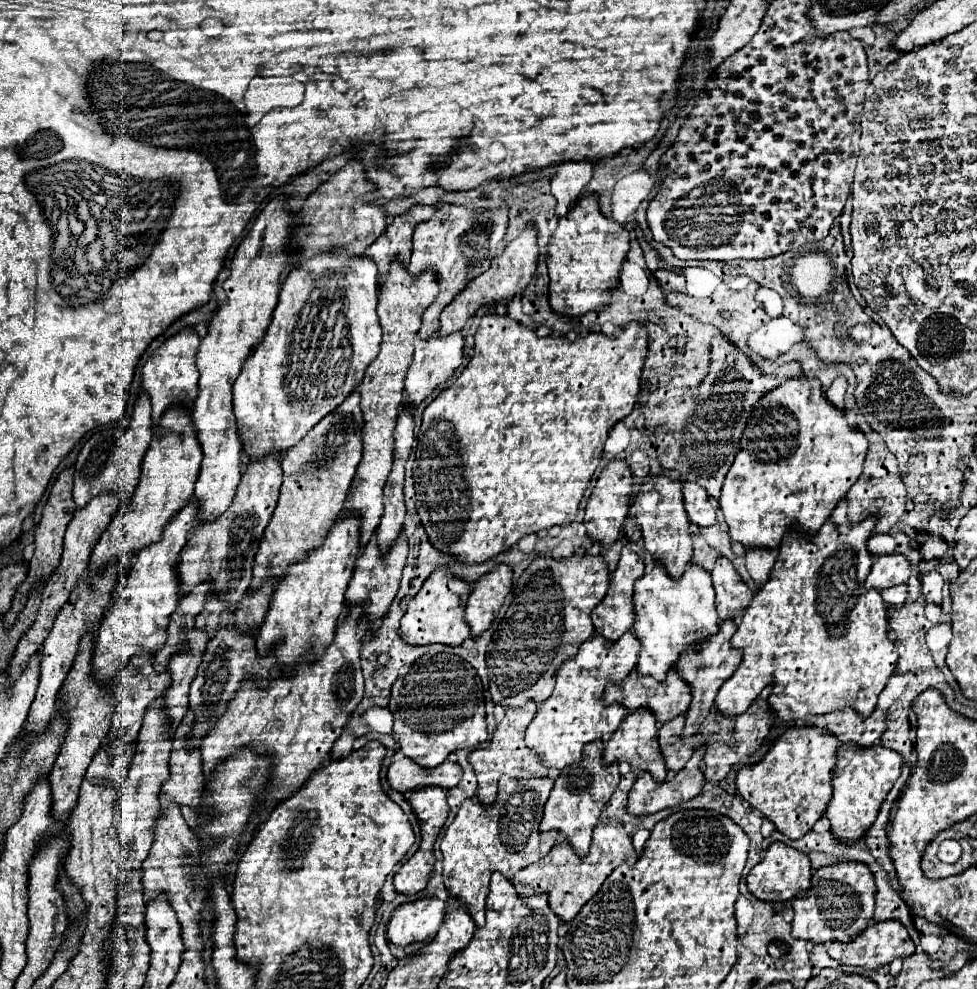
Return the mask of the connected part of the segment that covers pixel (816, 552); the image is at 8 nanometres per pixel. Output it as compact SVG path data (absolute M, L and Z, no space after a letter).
M866 519L852 525L846 535L840 535L830 521L822 525L816 535L804 535L798 529L790 529L784 535L768 583L754 595L732 637L732 647L742 649L744 655L734 675L720 687L714 699L714 707L720 715L736 717L744 713L766 685L772 685L768 705L784 723L798 719L808 721L810 717L846 707L852 707L864 719L872 715L878 695L888 685L898 661L898 653L894 651L896 643L890 641L886 633L886 605L878 591L866 591L864 587L872 567L866 541L870 539L874 523L876 519Z

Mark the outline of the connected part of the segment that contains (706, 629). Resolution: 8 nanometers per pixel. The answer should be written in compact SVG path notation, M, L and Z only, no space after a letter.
M656 563L656 569L634 585L634 609L636 621L632 629L640 641L636 673L640 677L650 675L656 681L664 681L668 671L676 667L680 655L710 635L716 635L720 625L714 607L712 579L698 565L690 565L690 569L686 569L686 573L676 581L666 575L666 569L660 563Z

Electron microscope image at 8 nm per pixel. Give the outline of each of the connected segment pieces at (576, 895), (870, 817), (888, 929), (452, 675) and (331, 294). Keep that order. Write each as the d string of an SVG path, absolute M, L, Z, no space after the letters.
M598 823L594 829L594 839L592 839L592 847L586 859L580 859L574 849L562 841L556 847L552 847L550 855L546 855L544 859L540 859L538 863L518 871L518 875L512 879L518 897L530 897L530 895L538 895L538 893L546 893L548 895L548 905L550 909L560 917L560 921L570 923L580 909L598 893L598 889L602 887L604 879L622 863L634 865L638 859L632 841L626 833L626 829L616 823Z
M842 745L836 751L836 765L832 769L832 799L826 809L826 817L830 819L830 833L840 843L856 843L866 835L866 831L876 821L880 805L890 793L892 785L900 777L900 769L904 759L882 745L870 747L870 751L858 751L858 747Z
M874 923L854 939L854 943L830 943L826 945L826 951L832 959L836 959L840 965L860 965L864 969L878 969L882 965L892 963L896 957L908 957L914 953L914 943L908 937L906 927L902 923Z
M440 653L438 659L436 657L432 657L430 661L424 659L424 665L418 671L410 671L408 675L400 677L392 685L388 709L394 715L394 733L398 735L400 751L424 769L438 767L440 763L446 761L446 757L450 753L454 753L458 749L480 747L488 741L482 681L476 675L476 669L458 655Z
M344 251L300 259L286 275L266 335L234 383L234 415L248 461L270 453L284 455L362 383L366 367L378 357L382 343L382 329L376 315L376 277L378 269L372 259L346 257Z

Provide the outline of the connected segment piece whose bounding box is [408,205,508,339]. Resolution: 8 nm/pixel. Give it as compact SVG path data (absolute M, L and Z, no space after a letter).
M442 205L430 221L424 221L414 231L414 247L412 259L408 263L408 271L412 277L418 277L426 271L436 273L436 281L440 285L438 297L424 311L422 327L418 331L420 339L430 339L438 329L438 317L446 305L480 273L490 267L490 261L496 257L498 247L502 247L502 239L508 227L508 211L506 207L498 211L466 211L464 207Z

